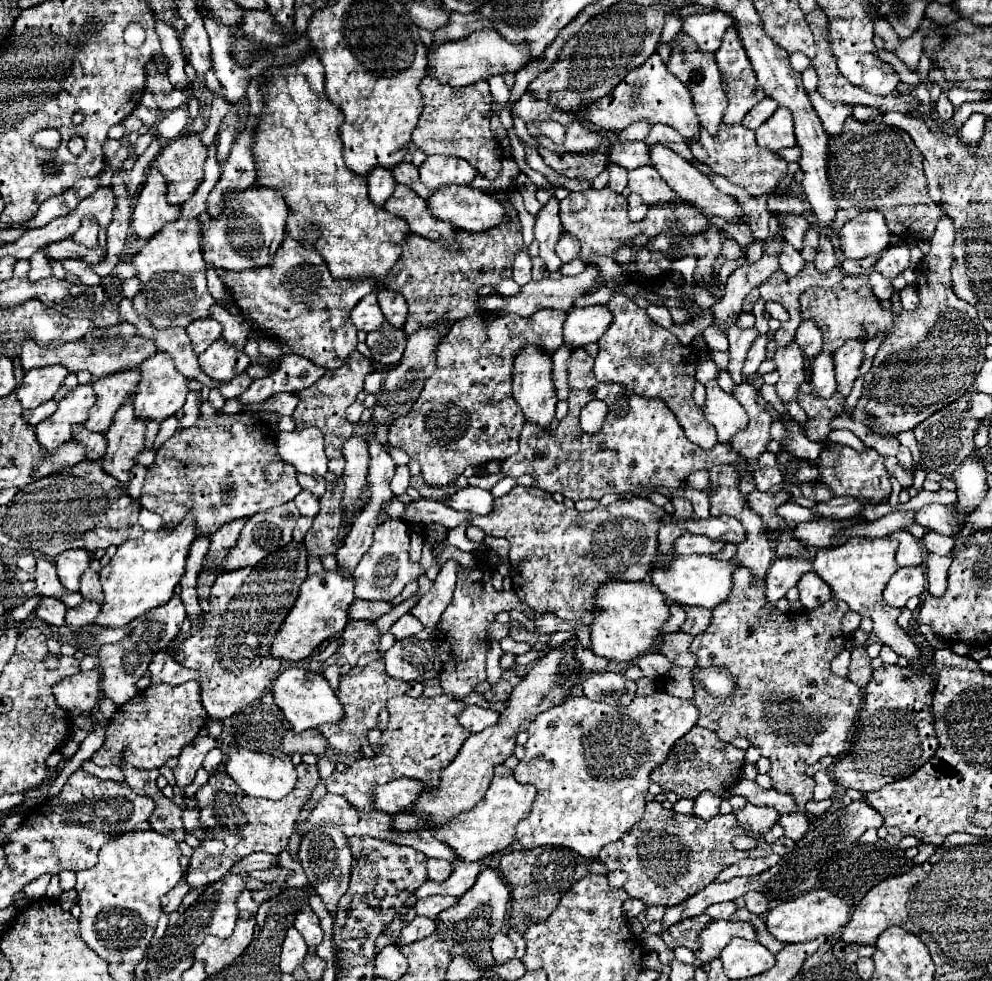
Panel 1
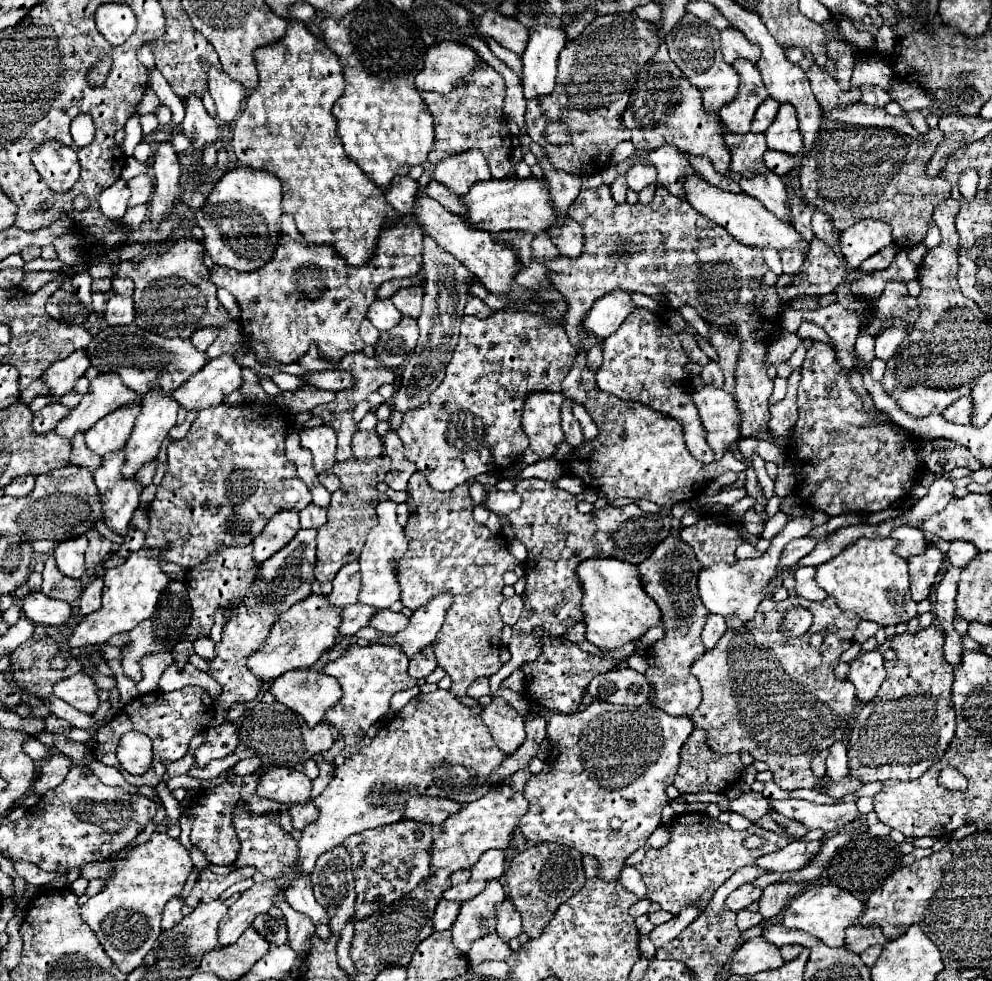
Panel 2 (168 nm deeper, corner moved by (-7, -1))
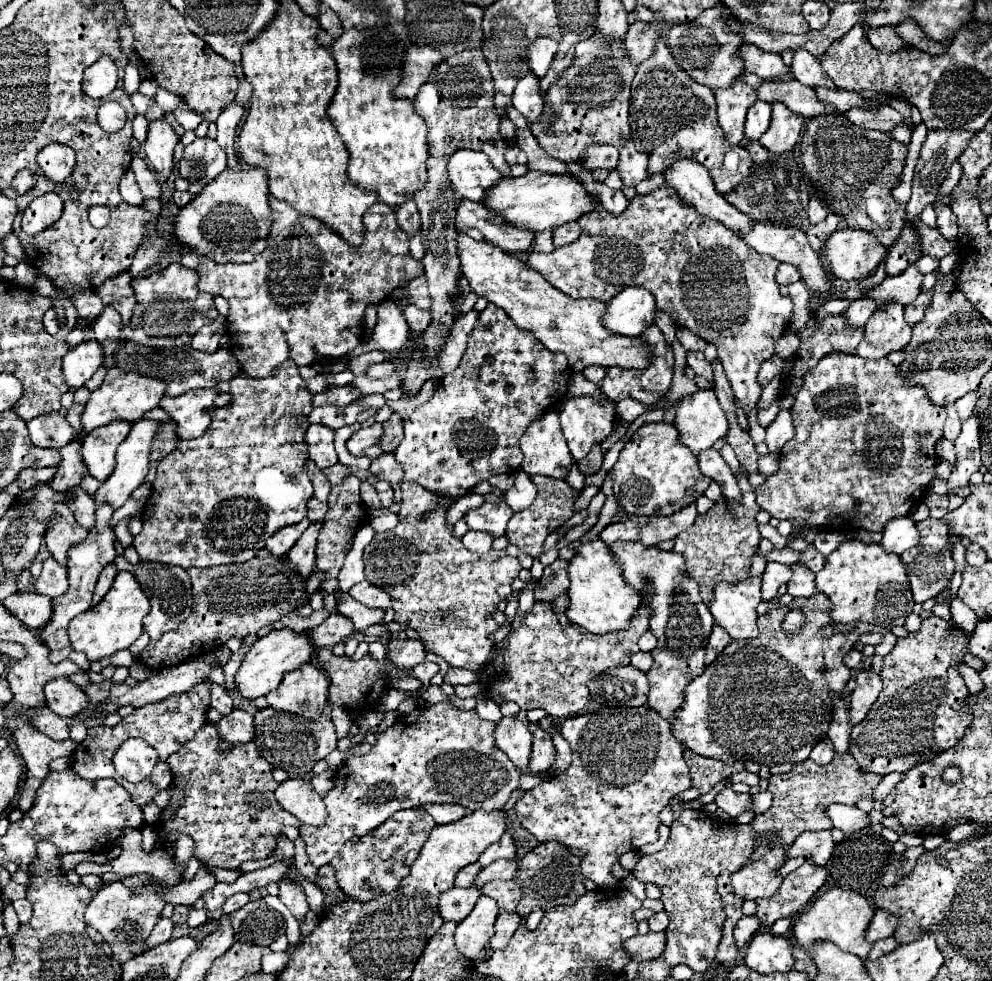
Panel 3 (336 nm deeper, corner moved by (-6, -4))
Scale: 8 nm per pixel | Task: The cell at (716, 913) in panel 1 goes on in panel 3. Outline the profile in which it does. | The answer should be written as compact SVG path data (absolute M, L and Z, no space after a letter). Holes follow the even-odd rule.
M835 754L835 758L827 766L817 766L813 760L805 760L803 764L793 766L787 774L773 774L769 778L769 792L773 794L773 806L757 814L751 822L755 830L755 856L753 862L739 872L731 874L731 888L737 898L741 900L759 900L767 898L777 892L781 876L775 874L779 866L787 860L787 850L791 842L803 834L805 830L831 830L833 824L823 814L825 806L839 802L839 804L855 804L859 798L871 798L873 788L879 784L881 776L877 774L863 774L851 754Z

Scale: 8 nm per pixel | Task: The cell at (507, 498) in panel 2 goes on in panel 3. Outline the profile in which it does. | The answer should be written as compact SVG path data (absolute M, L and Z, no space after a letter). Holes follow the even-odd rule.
M519 472L519 476L515 478L515 484L511 490L505 492L505 502L509 508L513 508L515 512L527 510L531 506L531 502L535 500L535 486L531 484L529 476L525 472Z

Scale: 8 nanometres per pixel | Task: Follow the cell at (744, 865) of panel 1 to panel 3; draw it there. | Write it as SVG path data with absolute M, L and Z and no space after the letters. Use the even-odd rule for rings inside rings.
M829 830L823 832L803 832L801 836L797 836L797 840L791 844L787 858L795 858L795 856L807 856L813 864L825 866L827 860L831 858L835 848L835 842L829 834Z

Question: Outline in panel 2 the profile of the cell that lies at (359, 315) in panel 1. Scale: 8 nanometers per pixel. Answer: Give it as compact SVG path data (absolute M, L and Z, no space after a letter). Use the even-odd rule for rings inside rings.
M384 299L384 301L374 301L372 307L368 309L368 315L366 315L372 325L378 329L378 331L388 331L392 327L396 327L402 319L400 311L392 305L390 299Z

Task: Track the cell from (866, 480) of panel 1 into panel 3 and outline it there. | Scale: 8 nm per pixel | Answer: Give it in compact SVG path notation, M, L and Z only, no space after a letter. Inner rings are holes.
M843 352L823 356L823 360L819 360L819 364L803 376L801 388L795 394L795 404L791 406L791 416L793 416L793 424L795 424L795 436L781 450L777 474L767 478L755 490L755 494L757 494L757 504L763 510L767 510L773 518L793 520L793 524L795 524L793 532L797 532L801 526L821 526L821 528L833 528L833 530L865 528L869 532L881 532L889 520L893 520L897 516L907 516L911 512L911 508L923 500L925 490L927 490L931 478L935 476L935 462L937 462L935 444L943 436L943 422L945 422L947 414L945 414L945 408L937 408L929 402L929 398L921 386L907 386L907 382L901 376L897 376L897 366L893 366L885 358L883 360L863 360L861 356L843 354Z

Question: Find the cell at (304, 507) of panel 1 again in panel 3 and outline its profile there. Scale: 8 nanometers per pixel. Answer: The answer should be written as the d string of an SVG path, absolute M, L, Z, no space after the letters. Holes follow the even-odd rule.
M311 460L307 462L307 474L309 474L309 480L313 482L315 498L321 500L321 502L327 502L329 492L331 492L331 484L329 484L329 480L325 478L325 474L323 474Z

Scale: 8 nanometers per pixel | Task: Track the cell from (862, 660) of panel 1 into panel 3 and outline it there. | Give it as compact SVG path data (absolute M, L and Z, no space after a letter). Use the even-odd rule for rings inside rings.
M873 668L869 670L859 670L855 674L855 682L857 688L851 694L851 704L849 704L849 714L851 714L851 724L859 724L869 708L873 706L873 702L877 700L879 692L881 692L881 676L877 672L873 672Z

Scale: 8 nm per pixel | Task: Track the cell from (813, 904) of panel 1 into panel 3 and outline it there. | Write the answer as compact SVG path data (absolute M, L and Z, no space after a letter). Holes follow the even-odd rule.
M833 888L821 896L817 896L801 914L795 916L793 936L801 946L807 946L815 940L829 940L829 942L837 944L843 952L851 952L859 958L865 958L871 950L871 944L863 940L863 932L865 932L867 924L871 922L871 916L873 916L873 908L861 894L857 894L853 890Z

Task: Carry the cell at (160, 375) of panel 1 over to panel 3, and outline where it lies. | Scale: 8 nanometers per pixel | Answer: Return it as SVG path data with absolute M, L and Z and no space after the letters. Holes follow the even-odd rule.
M141 418L131 426L131 432L127 436L127 440L123 440L123 444L119 444L117 448L117 466L113 470L113 474L103 482L103 486L95 492L95 502L107 502L113 508L119 508L125 504L125 500L131 496L131 492L143 484L147 472L149 472L149 448L153 438L157 436L157 430L163 426L163 422L159 420L151 420L151 418Z

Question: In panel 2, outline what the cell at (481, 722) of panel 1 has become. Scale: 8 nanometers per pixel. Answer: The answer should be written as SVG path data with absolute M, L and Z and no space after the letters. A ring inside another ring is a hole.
M494 697L492 703L484 707L482 721L506 755L514 753L526 739L524 717L502 697Z

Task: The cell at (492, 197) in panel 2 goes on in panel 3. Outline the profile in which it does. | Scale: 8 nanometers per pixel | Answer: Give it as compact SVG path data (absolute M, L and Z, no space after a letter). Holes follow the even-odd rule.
M529 170L519 178L499 180L493 188L487 190L485 196L485 206L491 208L491 212L499 212L503 222L511 224L513 228L527 228L531 232L555 230L563 224L575 222L581 214L591 212L595 204L597 198L589 194L575 176L555 176L535 170Z

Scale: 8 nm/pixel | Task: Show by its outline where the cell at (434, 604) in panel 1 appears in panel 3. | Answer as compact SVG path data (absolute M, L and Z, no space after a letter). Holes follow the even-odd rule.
M395 638L387 644L387 656L397 668L411 670L413 666L425 662L425 644L421 638Z

